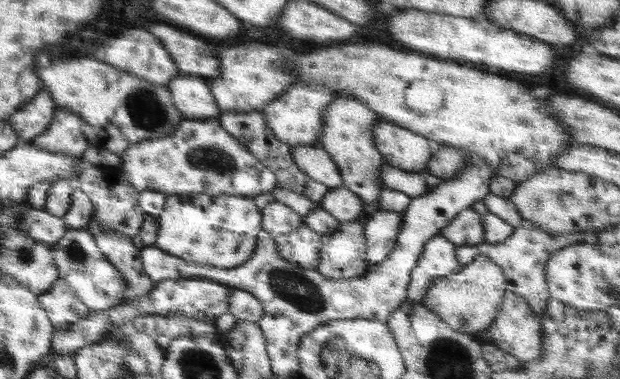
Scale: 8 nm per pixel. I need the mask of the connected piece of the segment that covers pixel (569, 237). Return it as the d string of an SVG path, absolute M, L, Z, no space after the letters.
M522 226L516 227L514 233L505 241L498 244L482 243L479 245L464 245L457 247L456 258L460 268L472 263L476 257L488 257L495 264L498 264L504 272L506 280L506 291L511 291L527 298L530 309L536 313L538 319L541 318L549 300L548 283L546 283L546 262L550 260L555 252L566 247L584 242L588 237L599 236L600 231L586 230L582 232L572 232L566 234L551 234L540 228Z

